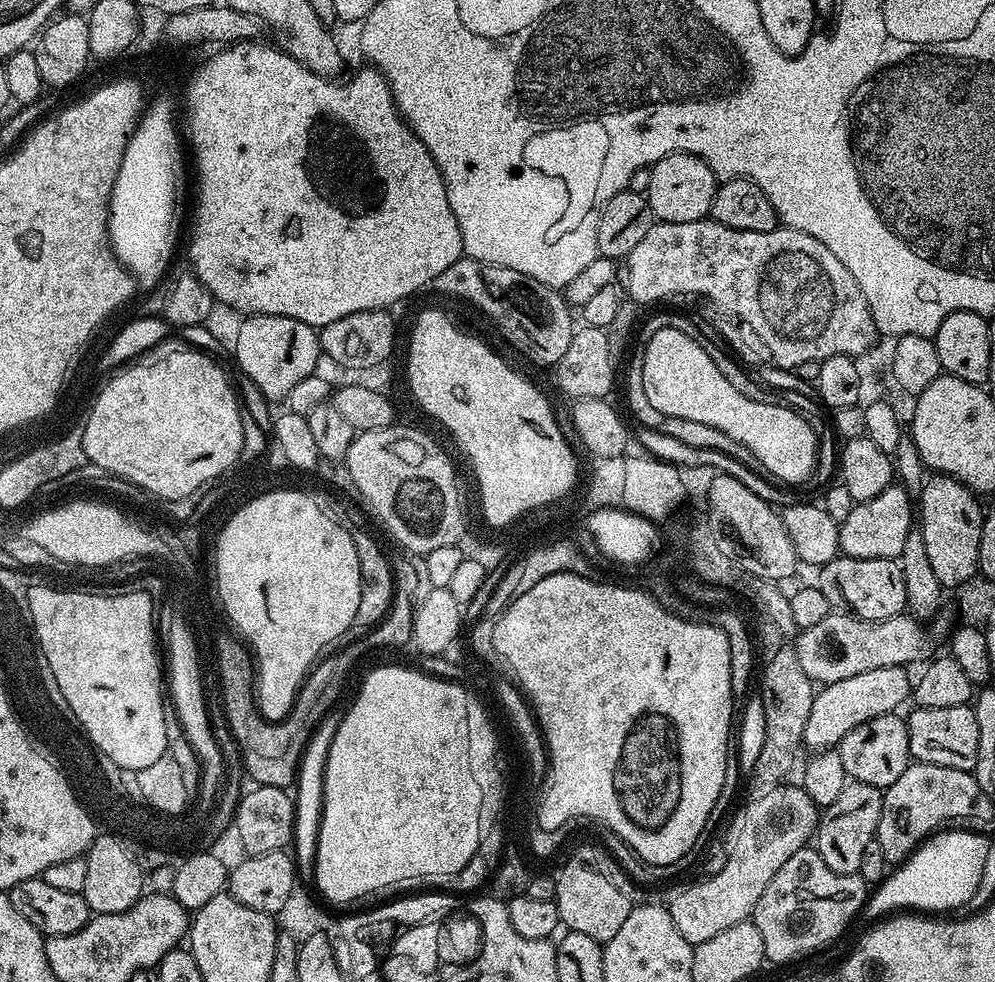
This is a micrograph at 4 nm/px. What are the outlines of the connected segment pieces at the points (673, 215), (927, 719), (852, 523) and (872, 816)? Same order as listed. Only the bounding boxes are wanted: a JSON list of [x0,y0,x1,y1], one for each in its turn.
[[646,152,718,222],[907,706,978,772],[839,484,914,559],[814,780,884,874]]

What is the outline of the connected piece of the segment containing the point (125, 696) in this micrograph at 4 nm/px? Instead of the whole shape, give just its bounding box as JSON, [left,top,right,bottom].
[30,590,167,773]

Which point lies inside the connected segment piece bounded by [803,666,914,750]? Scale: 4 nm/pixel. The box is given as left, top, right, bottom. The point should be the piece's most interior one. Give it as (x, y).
(840, 706)

